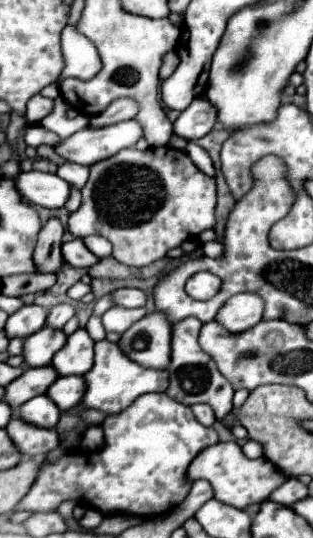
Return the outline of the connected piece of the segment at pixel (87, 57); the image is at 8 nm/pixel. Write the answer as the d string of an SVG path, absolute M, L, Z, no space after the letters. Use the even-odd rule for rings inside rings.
M72 25L62 31L62 55L64 55L64 69L62 75L56 79L56 87L62 85L62 79L76 77L88 80L100 71L100 57L96 47L80 35Z

